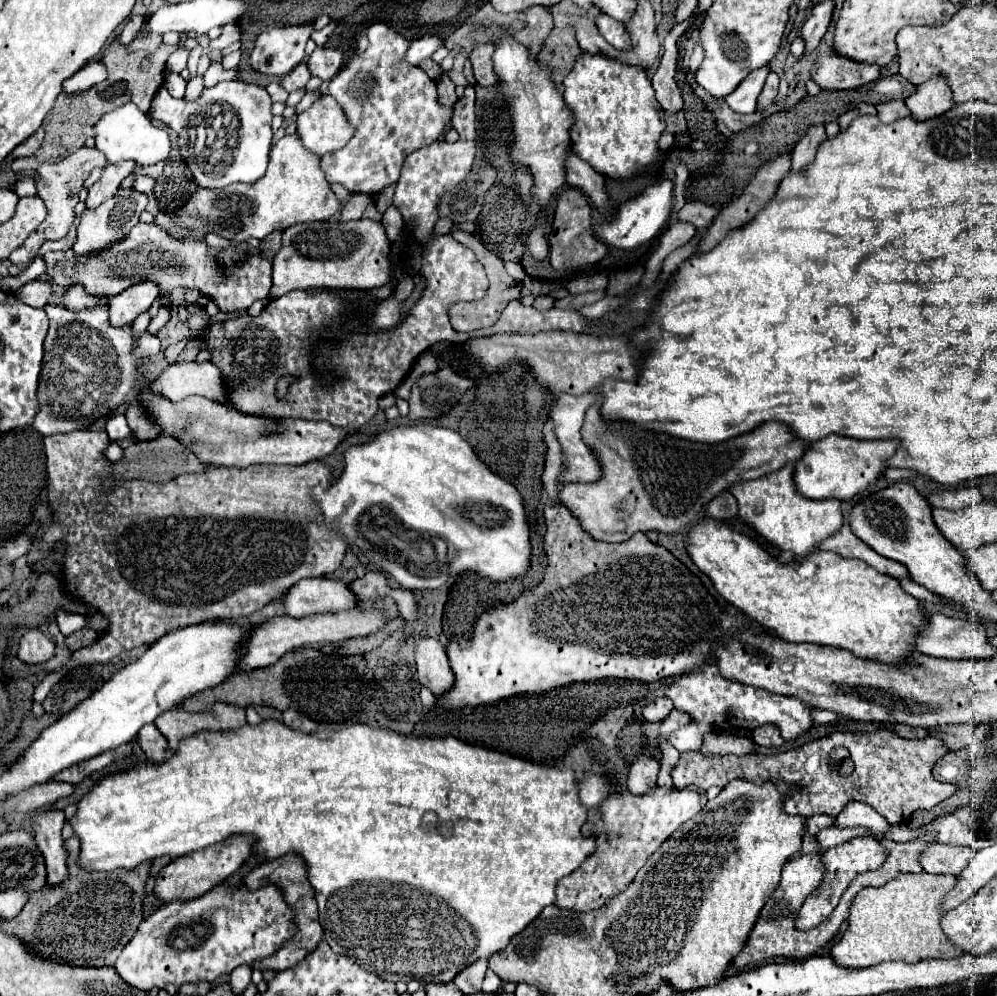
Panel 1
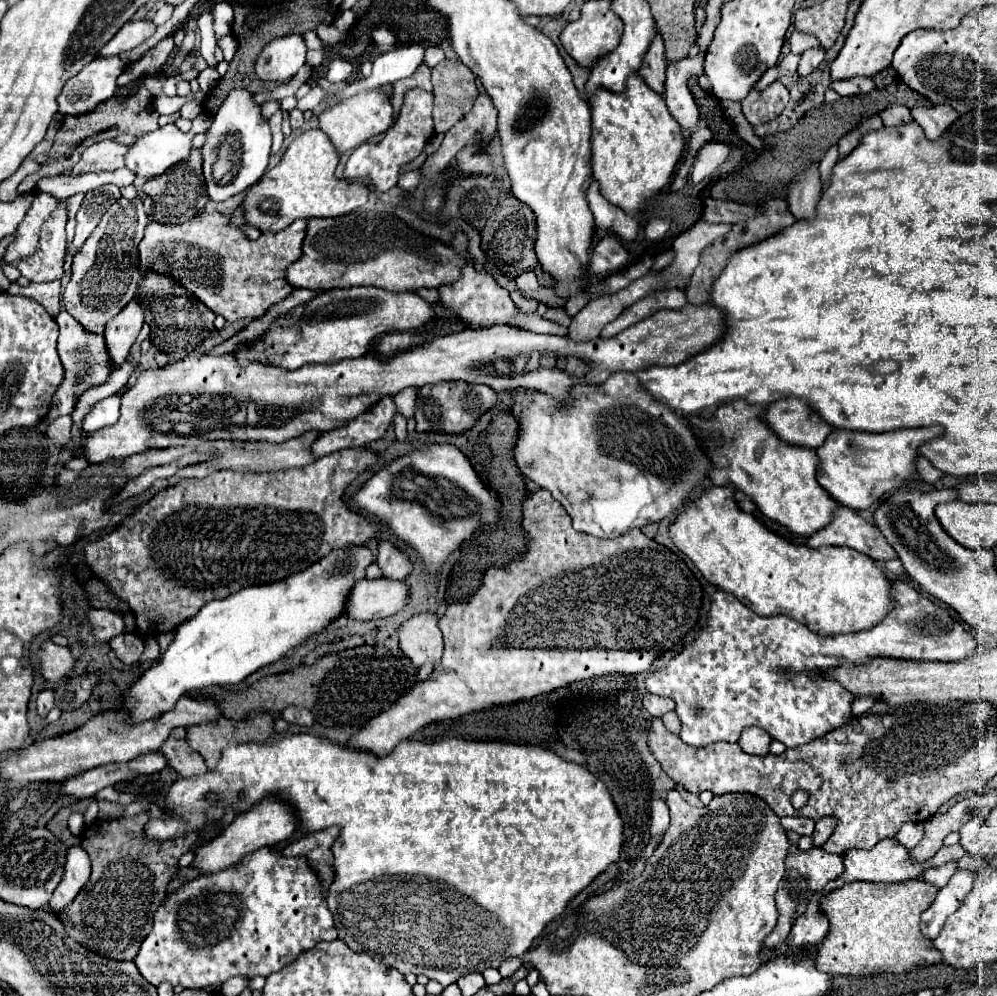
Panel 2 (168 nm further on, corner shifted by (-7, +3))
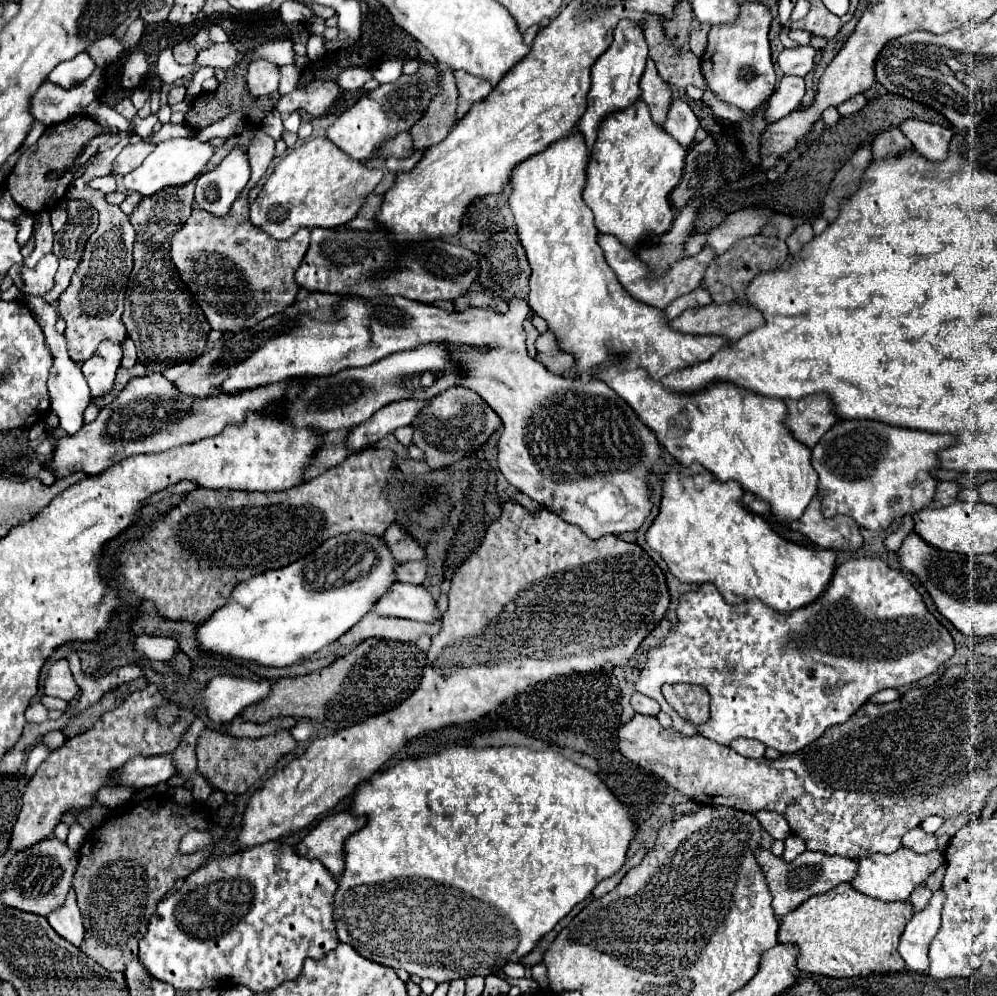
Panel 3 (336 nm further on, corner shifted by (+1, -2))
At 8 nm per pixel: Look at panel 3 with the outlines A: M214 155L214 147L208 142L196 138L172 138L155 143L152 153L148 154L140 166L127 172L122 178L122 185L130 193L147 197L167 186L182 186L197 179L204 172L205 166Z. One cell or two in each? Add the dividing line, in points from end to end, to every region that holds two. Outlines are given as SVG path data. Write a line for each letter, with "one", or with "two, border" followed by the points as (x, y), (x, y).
A: one

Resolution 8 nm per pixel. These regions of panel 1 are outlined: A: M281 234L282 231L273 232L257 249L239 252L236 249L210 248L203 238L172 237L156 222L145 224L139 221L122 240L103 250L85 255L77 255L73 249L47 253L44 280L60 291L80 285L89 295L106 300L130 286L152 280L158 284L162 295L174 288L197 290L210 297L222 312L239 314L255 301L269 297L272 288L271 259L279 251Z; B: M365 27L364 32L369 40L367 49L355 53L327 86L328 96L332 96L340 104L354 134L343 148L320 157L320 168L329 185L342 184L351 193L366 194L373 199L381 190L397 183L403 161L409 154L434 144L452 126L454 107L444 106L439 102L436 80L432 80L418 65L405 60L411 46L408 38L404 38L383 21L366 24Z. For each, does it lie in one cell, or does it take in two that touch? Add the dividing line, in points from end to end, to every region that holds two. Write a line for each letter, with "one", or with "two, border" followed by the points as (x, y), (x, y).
A: one
B: one

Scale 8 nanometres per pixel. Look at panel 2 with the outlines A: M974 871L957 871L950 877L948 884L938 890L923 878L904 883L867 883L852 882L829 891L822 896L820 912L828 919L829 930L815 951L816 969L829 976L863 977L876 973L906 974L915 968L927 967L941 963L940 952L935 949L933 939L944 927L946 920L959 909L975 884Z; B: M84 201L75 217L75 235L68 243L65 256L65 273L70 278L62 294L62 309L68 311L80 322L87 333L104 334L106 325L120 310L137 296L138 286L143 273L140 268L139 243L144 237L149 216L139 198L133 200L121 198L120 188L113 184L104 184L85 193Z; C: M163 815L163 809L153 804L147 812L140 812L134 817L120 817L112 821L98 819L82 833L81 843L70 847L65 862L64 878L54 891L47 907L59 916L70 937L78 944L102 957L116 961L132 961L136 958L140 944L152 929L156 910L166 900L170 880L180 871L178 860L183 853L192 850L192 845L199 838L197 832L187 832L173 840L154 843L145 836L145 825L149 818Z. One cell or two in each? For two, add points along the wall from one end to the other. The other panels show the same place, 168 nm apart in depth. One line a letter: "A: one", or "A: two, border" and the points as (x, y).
A: two, border (938, 890), (931, 903), (919, 917), (919, 932), (925, 938), (932, 941)
B: two, border (120, 198), (103, 213), (93, 231), (72, 257), (71, 276)
C: two, border (80, 844), (88, 854), (90, 874), (79, 892), (67, 906), (67, 909), (59, 916)

